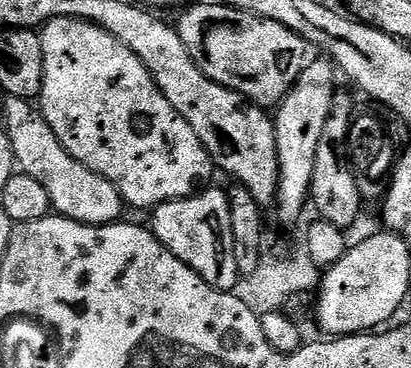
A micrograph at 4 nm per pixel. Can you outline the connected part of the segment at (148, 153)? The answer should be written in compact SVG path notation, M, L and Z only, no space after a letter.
M51 19L44 24L39 32L39 37L44 54L44 83L40 87L38 109L44 115L50 129L54 129L54 137L58 137L58 141L66 149L66 153L70 153L70 157L74 157L74 161L82 161L82 165L86 165L86 169L94 169L94 173L106 177L106 181L110 181L110 185L114 185L114 189L118 189L118 193L129 208L155 209L175 199L189 199L205 185L211 184L208 182L212 179L214 164L211 157L208 156L207 149L198 141L194 129L190 129L186 120L176 112L174 105L170 105L170 101L166 101L166 97L160 92L156 82L152 80L152 74L148 72L146 65L142 65L142 61L134 52L126 49L126 45L122 45L122 41L118 41L118 37L106 33L106 29L102 29L96 23L87 23L85 19Z

